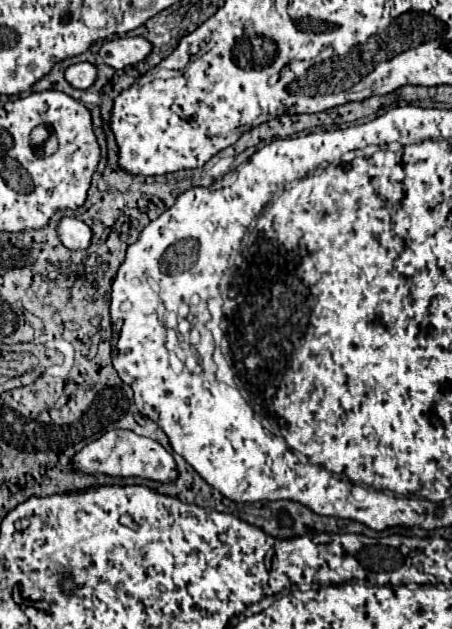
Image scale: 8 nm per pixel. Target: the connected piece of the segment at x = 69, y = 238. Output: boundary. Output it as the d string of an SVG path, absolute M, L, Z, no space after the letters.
M65 216L59 222L59 238L69 250L85 250L91 242L91 228L75 216Z

